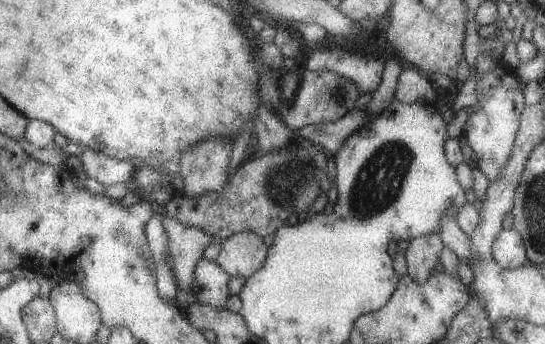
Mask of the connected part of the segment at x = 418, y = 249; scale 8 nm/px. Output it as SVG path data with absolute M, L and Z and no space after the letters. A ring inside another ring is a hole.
M438 234L418 236L410 241L405 253L408 279L418 285L425 284L430 274L440 269L444 246Z

